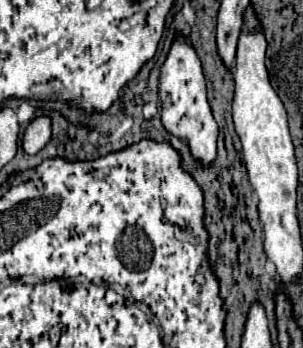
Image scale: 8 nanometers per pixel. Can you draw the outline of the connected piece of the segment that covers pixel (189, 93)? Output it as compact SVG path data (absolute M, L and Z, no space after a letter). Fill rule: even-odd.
M175 40L159 76L159 98L163 112L163 126L169 134L187 142L191 156L203 166L209 166L217 156L219 128L207 102L207 86L201 70L201 62L193 50L181 40Z

